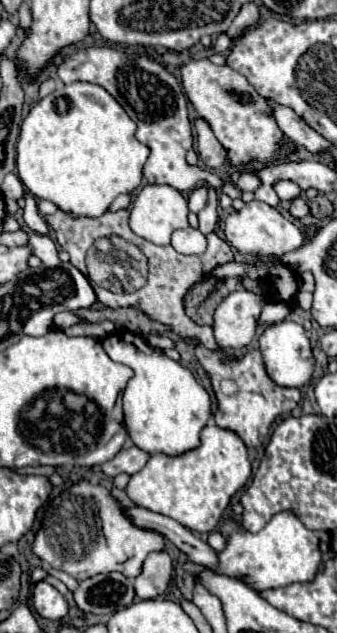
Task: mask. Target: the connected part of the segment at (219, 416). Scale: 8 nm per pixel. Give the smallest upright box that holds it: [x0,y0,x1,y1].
[194,344,300,446]

